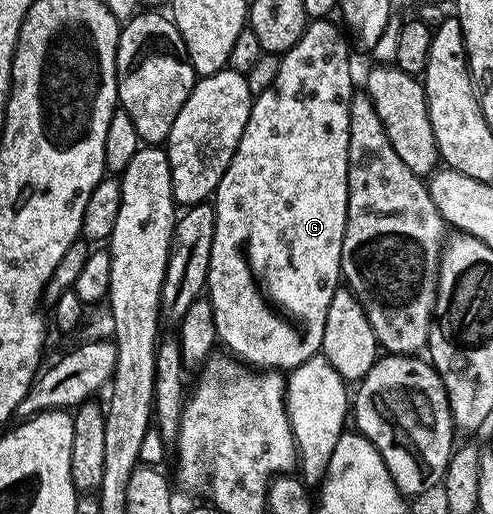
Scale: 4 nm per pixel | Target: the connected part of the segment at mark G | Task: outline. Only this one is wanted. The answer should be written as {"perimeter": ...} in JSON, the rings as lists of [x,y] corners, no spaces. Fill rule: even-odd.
{"perimeter":[[[329,17],[313,19],[306,25],[303,37],[299,37],[299,41],[295,41],[292,49],[280,56],[279,74],[276,75],[275,81],[271,81],[271,89],[259,93],[254,98],[247,129],[243,129],[243,137],[239,137],[235,157],[231,157],[231,165],[227,165],[227,173],[223,173],[211,199],[215,209],[215,237],[211,241],[207,298],[211,301],[211,309],[215,313],[217,338],[226,352],[232,353],[236,358],[257,369],[276,369],[282,373],[288,373],[320,352],[323,325],[327,321],[327,305],[331,305],[331,297],[337,292],[341,279],[341,250],[347,225],[347,201],[349,200],[347,185],[349,106],[353,100],[355,88],[353,88],[353,71],[349,68],[351,43],[346,32],[340,26],[337,28],[333,21]]]}

